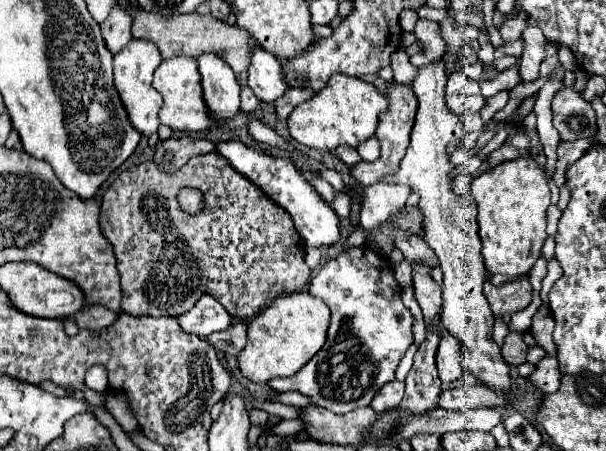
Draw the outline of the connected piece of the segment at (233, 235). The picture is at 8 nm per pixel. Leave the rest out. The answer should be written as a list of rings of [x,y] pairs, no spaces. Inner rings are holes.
[[[212,151],[206,155],[196,155],[192,157],[186,167],[180,167],[176,173],[164,173],[156,167],[154,161],[146,161],[134,169],[128,169],[124,173],[118,175],[118,179],[114,179],[110,183],[110,187],[106,189],[104,197],[102,197],[102,207],[100,207],[100,229],[104,233],[104,237],[112,243],[114,247],[114,255],[116,255],[116,267],[120,273],[120,285],[122,285],[122,311],[126,311],[128,315],[140,317],[140,315],[150,315],[150,317],[178,317],[182,313],[186,313],[188,309],[194,307],[194,303],[202,297],[202,295],[212,295],[218,303],[222,303],[222,307],[226,307],[226,311],[230,311],[234,317],[238,319],[246,319],[256,315],[258,311],[262,311],[268,303],[272,303],[276,297],[282,295],[290,295],[294,291],[302,291],[302,287],[310,281],[310,267],[304,263],[304,241],[300,239],[298,231],[294,229],[294,223],[290,219],[290,215],[278,207],[272,199],[268,199],[252,181],[248,181],[244,175],[240,175],[236,169],[232,169],[232,165],[228,163],[228,159],[224,159],[224,155]],[[182,187],[192,187],[198,189],[204,197],[204,207],[200,213],[196,215],[188,215],[180,209],[178,203],[178,193]]]

